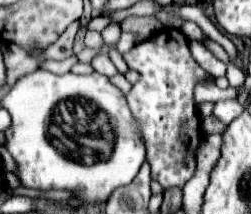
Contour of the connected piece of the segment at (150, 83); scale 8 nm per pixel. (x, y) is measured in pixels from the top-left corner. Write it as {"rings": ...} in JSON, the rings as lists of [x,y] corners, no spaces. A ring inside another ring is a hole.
{"rings":[[[163,28],[161,32],[145,40],[145,52],[125,54],[123,58],[129,68],[141,72],[140,79],[126,95],[126,100],[135,118],[139,120],[143,138],[147,142],[151,178],[157,180],[163,190],[183,188],[197,170],[197,148],[203,138],[201,120],[193,102],[195,86],[201,80],[201,66],[193,60],[189,52],[187,36],[177,28]],[[169,80],[173,86],[169,86]]]}

